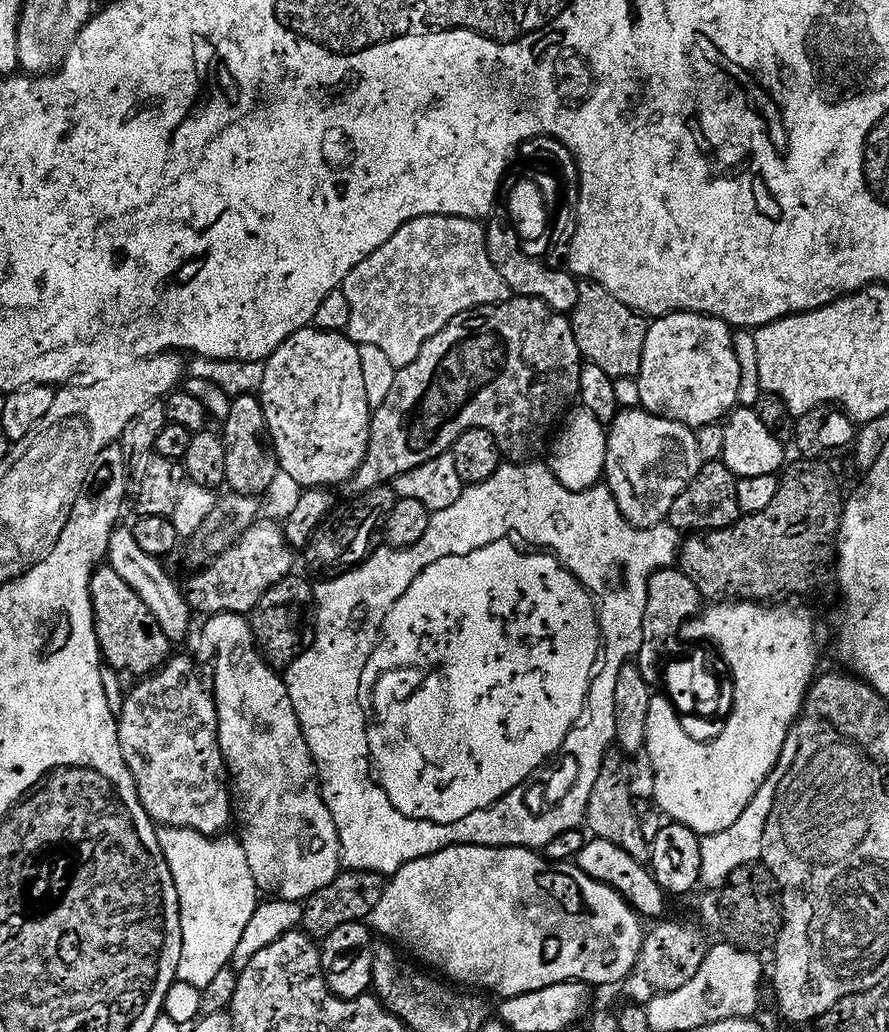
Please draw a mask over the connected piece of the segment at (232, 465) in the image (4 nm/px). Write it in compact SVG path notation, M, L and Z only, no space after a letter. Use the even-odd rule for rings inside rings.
M255 395L239 396L231 401L222 437L225 446L225 485L231 493L261 497L278 471L268 445L264 408Z

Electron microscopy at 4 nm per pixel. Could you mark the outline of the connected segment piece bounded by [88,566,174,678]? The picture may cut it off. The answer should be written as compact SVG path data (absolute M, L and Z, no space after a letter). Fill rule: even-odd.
M109 566L97 567L88 589L92 595L96 637L103 663L109 669L112 667L120 672L129 672L135 678L153 675L173 655L174 644L162 634L158 622L142 599Z

